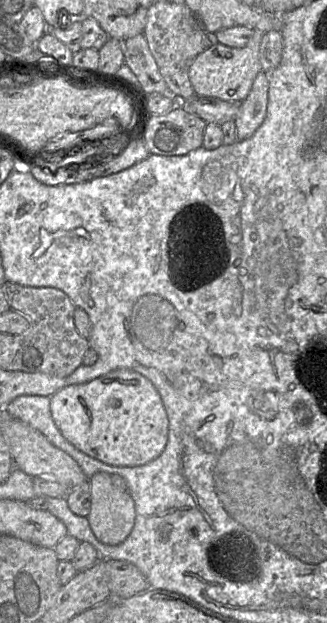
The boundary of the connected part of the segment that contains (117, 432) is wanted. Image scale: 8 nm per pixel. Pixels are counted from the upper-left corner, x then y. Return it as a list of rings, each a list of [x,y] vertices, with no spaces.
[[[116,369],[83,384],[64,386],[50,397],[50,412],[61,434],[73,446],[111,466],[144,465],[162,453],[168,440],[169,422],[159,392],[150,380],[129,369]]]

